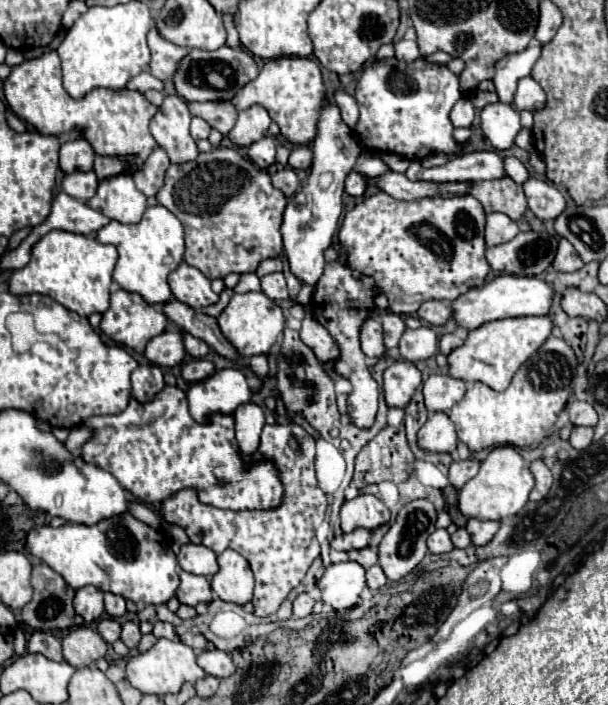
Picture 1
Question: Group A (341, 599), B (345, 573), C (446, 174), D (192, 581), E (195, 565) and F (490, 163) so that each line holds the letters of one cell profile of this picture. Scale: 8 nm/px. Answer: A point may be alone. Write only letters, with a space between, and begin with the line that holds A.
A B
C F
D
E

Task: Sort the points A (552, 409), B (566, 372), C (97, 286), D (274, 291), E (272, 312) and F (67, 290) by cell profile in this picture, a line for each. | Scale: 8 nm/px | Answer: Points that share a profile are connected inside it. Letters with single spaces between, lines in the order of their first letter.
A B
C F
D
E

